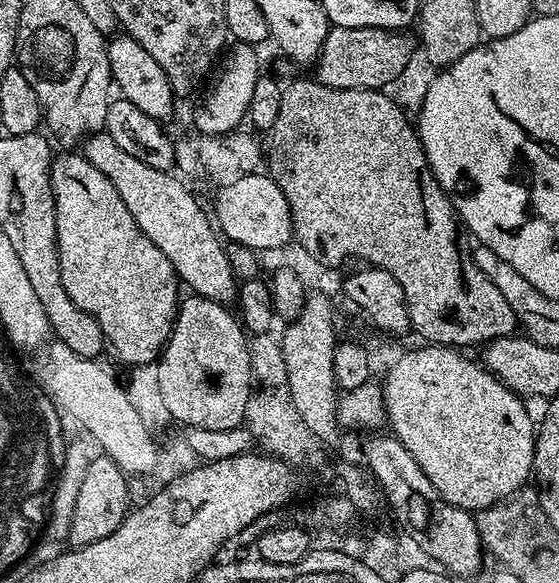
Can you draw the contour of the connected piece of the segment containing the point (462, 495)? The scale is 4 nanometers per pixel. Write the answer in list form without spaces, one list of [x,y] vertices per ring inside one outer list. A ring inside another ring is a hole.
[[[418,345],[415,351],[406,351],[390,368],[386,371],[386,380],[381,380],[382,400],[385,405],[385,422],[390,423],[389,430],[394,438],[400,440],[404,445],[404,449],[408,449],[408,453],[412,453],[412,457],[416,457],[416,461],[420,465],[420,469],[424,469],[424,477],[428,477],[428,481],[432,481],[432,485],[436,485],[436,493],[440,493],[440,497],[444,497],[444,501],[448,501],[453,507],[459,507],[471,513],[483,511],[485,507],[496,505],[502,499],[514,494],[515,491],[521,491],[527,486],[526,478],[531,478],[534,469],[534,441],[536,438],[535,420],[530,420],[530,411],[525,407],[523,396],[518,395],[512,389],[505,387],[492,372],[483,367],[477,358],[469,359],[469,354],[463,353],[461,350],[448,347],[445,345]]]

